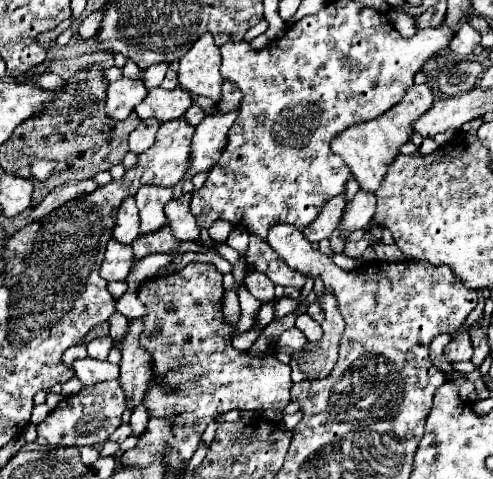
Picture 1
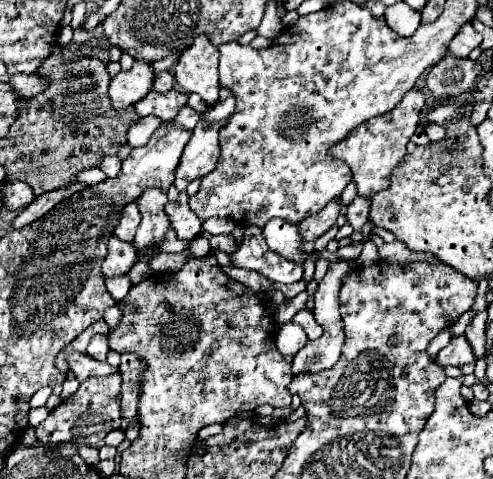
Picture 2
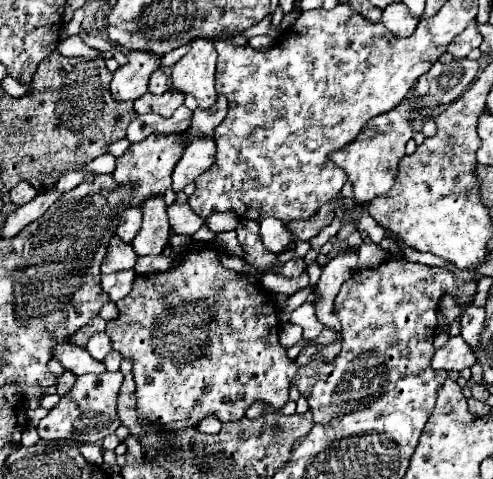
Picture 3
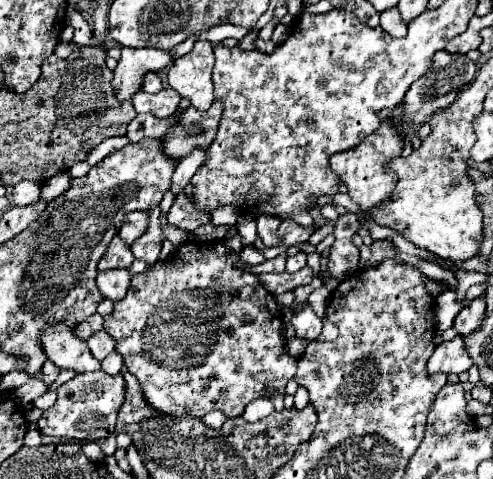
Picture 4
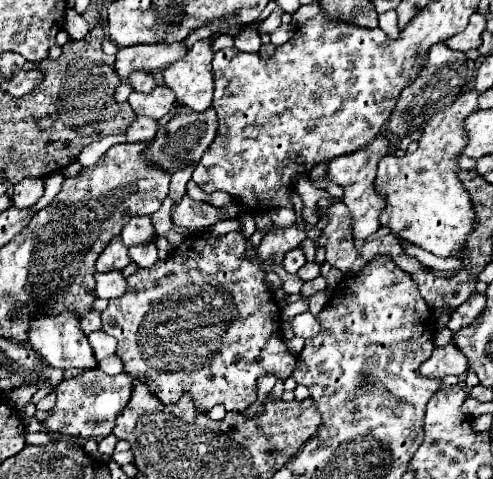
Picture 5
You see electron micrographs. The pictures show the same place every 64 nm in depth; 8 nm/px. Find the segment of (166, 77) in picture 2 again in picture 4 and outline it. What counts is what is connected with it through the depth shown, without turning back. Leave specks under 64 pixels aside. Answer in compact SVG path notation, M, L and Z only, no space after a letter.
M148 72L148 74L144 76L142 90L144 90L144 92L150 92L150 94L160 92L160 90L162 90L162 80L160 80L160 76L158 76L156 72Z

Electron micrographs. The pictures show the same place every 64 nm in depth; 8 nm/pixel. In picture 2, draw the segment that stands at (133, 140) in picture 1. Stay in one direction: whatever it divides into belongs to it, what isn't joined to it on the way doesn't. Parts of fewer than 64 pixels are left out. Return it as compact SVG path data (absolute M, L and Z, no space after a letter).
M156 116L140 118L140 120L138 120L136 124L132 124L132 128L128 130L128 144L130 144L132 148L144 146L144 144L150 140L150 136L154 134L154 130L156 130L160 124L162 124L162 120L156 118Z

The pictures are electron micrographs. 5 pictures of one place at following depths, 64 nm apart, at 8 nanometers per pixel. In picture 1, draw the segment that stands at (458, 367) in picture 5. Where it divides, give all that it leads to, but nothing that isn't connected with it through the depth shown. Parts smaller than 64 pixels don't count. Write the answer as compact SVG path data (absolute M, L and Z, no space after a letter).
M468 332L456 334L456 336L450 340L450 344L446 346L444 356L448 358L448 362L470 360L470 358L472 358L472 340L470 340Z

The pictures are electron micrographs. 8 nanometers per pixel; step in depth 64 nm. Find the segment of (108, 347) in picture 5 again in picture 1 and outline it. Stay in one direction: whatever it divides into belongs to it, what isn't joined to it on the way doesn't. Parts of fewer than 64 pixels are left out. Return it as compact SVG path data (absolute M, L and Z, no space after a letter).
M108 336L106 338L96 338L96 340L88 342L88 356L96 358L96 360L106 360L110 348L112 348L112 340Z

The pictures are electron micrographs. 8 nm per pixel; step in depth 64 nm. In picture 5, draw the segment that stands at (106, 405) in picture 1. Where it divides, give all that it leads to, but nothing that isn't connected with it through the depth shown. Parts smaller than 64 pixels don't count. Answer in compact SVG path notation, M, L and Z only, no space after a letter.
M100 368L86 370L84 374L62 380L60 388L56 388L58 400L50 410L48 418L42 422L44 432L76 436L76 438L106 438L112 434L116 416L124 410L132 394L132 382L126 372L108 376Z

